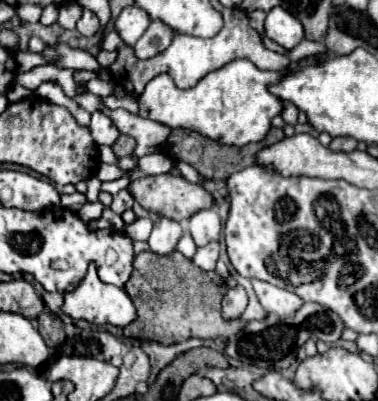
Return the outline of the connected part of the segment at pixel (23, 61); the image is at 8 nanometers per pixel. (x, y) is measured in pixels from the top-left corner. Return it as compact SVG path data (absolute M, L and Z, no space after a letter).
M22 51L16 55L16 63L18 63L20 71L30 71L36 65L46 65L46 61L42 59L40 53L22 53Z

